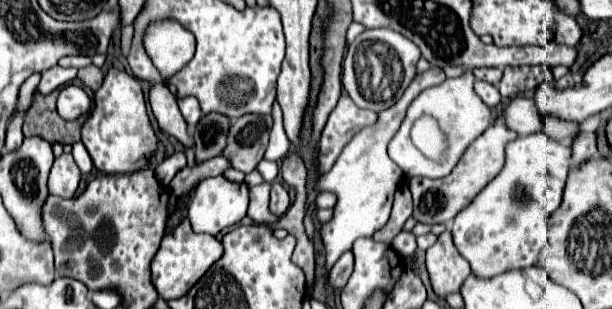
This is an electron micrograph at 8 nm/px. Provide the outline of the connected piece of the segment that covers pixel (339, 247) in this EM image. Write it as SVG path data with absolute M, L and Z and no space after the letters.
M431 67L429 71L415 75L411 85L405 89L403 97L393 107L381 111L379 119L373 125L363 127L349 141L349 145L341 151L341 155L337 157L331 171L327 171L315 183L315 189L333 191L337 195L337 205L333 209L335 211L333 219L329 223L323 223L323 229L321 229L321 239L323 239L325 251L327 251L327 269L331 269L333 263L345 251L351 249L355 239L371 237L375 231L379 231L379 229L383 229L387 225L389 215L391 215L391 205L393 205L391 197L393 197L393 193L399 189L399 185L403 181L403 171L389 159L387 145L389 145L391 137L397 133L397 129L401 127L401 123L405 119L405 111L411 105L411 101L423 89L439 85L443 81L445 81L445 71L441 67Z

